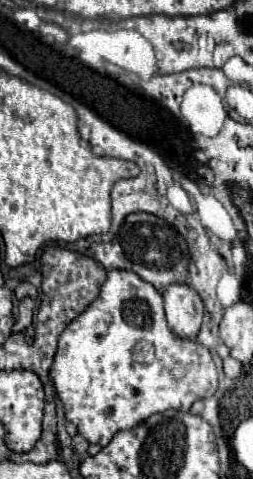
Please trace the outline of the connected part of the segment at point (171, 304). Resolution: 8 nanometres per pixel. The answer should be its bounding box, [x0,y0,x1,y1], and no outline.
[165,284,203,336]

